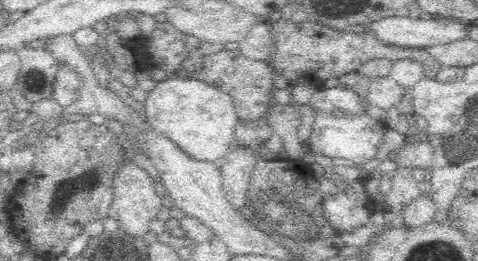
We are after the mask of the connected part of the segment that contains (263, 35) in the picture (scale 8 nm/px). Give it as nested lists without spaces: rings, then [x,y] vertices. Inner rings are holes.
[[[258,20],[239,42],[239,52],[254,61],[268,61],[274,49],[268,20]]]

